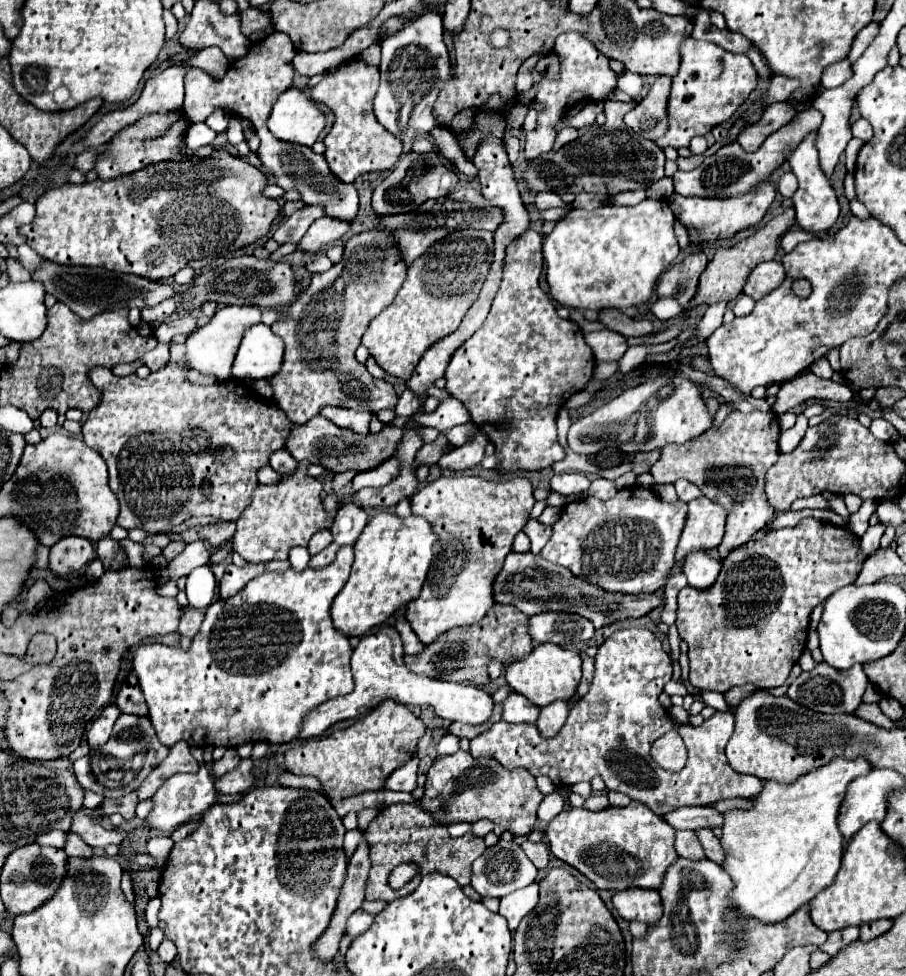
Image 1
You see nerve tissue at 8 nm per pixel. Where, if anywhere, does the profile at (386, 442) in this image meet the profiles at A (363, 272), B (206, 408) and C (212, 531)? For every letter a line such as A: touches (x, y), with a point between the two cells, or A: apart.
A: touches (307, 421)
B: touches (288, 436)
C: apart

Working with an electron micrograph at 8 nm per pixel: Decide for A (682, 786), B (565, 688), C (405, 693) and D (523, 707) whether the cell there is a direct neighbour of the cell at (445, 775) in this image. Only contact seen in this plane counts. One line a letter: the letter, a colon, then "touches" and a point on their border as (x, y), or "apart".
A: touches (502, 764)
B: apart
C: apart
D: apart

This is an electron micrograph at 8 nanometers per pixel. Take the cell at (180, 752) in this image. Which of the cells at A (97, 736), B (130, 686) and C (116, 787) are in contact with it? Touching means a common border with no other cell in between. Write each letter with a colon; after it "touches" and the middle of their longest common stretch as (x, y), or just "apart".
A: apart
B: apart
C: touches (154, 768)

